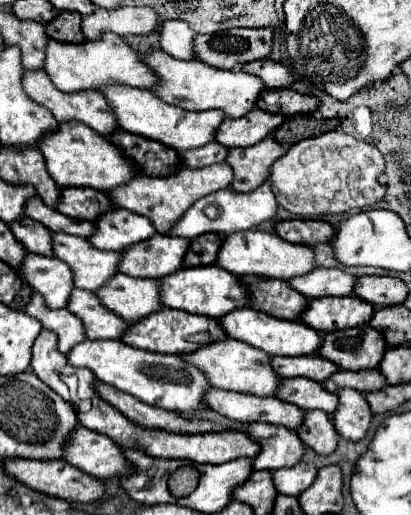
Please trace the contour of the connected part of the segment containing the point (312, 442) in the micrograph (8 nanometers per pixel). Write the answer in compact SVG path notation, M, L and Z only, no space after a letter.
M307 411L301 429L297 429L301 441L319 455L331 455L337 449L337 429L325 411Z

